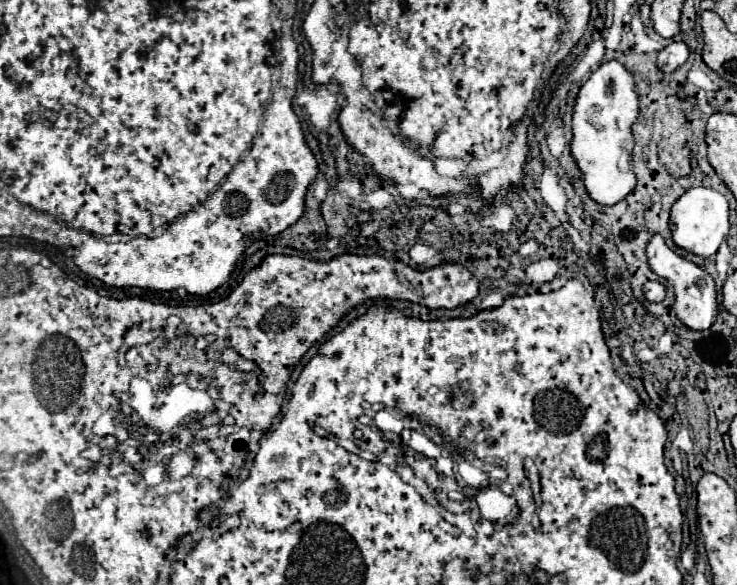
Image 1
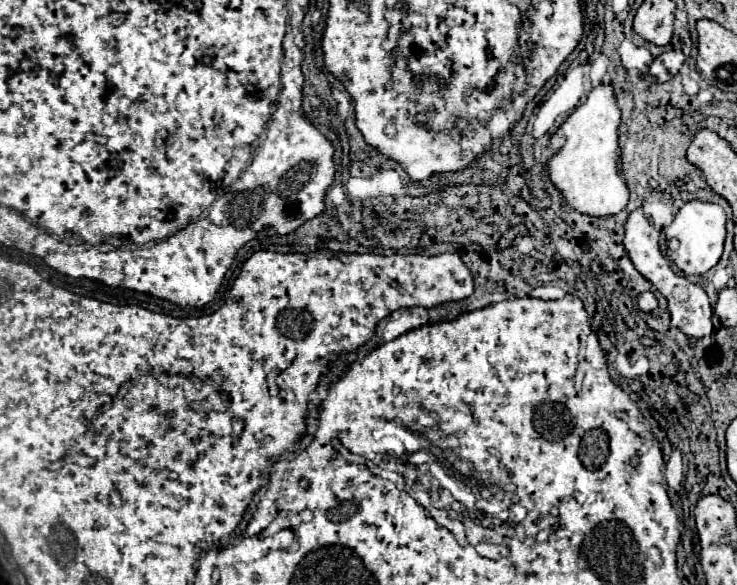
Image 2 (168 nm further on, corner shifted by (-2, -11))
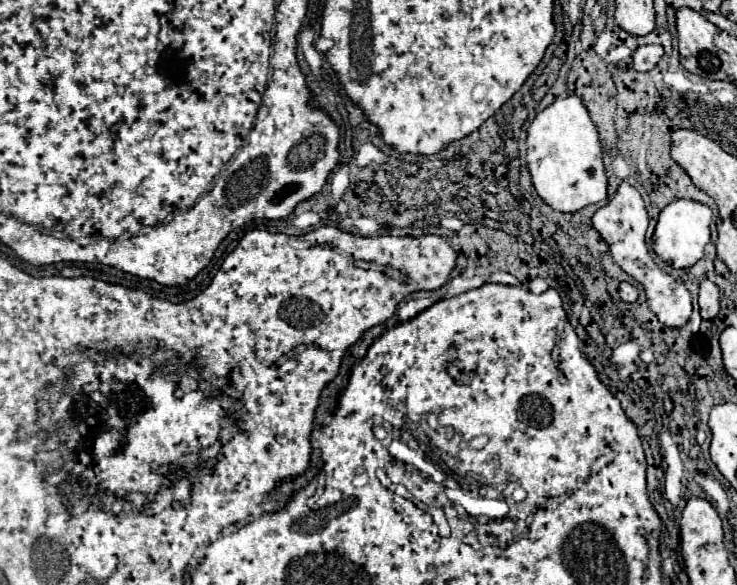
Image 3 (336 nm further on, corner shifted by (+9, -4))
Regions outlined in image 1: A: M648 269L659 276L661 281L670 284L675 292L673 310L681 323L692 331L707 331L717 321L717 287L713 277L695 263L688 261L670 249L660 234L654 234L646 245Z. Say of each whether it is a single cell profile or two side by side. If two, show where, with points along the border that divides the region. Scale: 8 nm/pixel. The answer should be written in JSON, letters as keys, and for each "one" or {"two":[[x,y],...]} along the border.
{"A":"one"}

